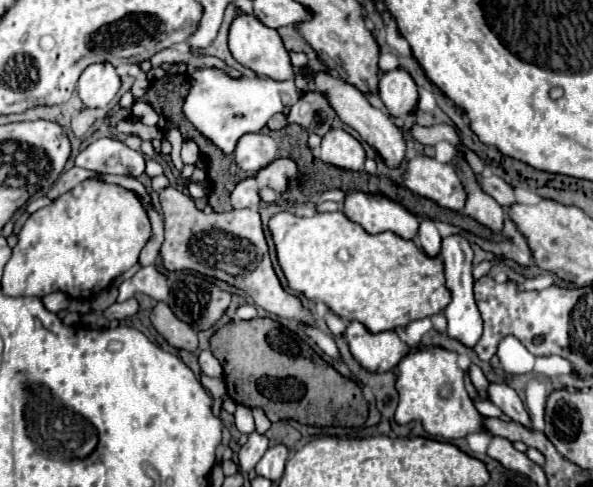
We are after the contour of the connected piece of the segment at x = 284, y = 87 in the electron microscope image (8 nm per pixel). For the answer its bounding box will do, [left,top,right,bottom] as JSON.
[183,69,299,155]

